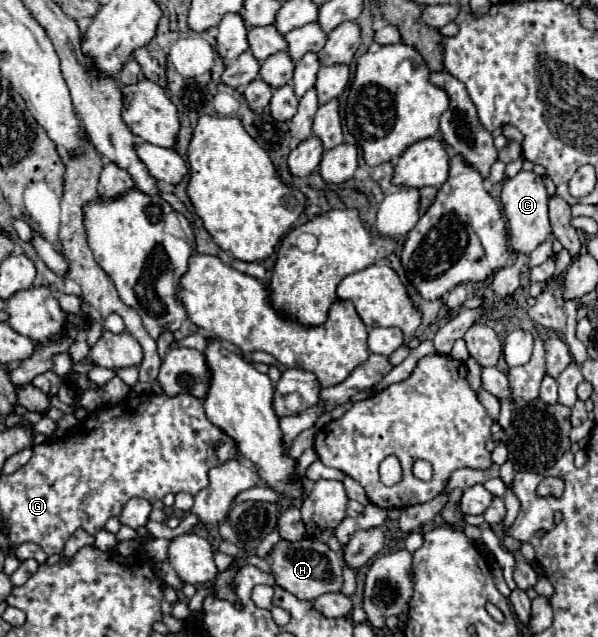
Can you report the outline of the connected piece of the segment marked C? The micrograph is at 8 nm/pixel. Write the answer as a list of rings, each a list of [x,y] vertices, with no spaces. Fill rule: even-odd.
[[[518,172],[514,178],[510,178],[500,194],[500,200],[504,204],[504,216],[508,222],[508,236],[510,236],[510,244],[516,252],[522,254],[530,254],[532,250],[536,250],[552,232],[550,222],[548,222],[548,192],[546,186],[542,182],[540,176],[536,176],[534,172]]]

